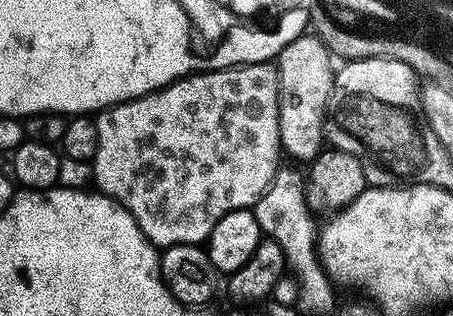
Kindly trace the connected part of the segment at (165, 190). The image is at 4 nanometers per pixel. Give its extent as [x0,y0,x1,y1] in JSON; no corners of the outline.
[92,63,284,250]

